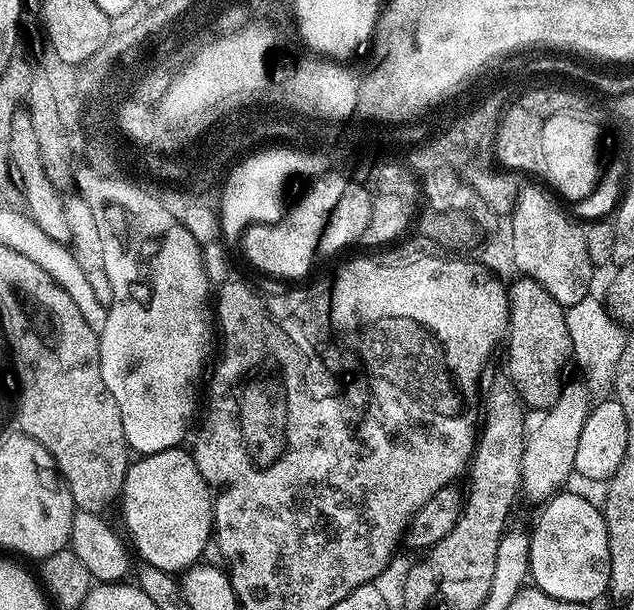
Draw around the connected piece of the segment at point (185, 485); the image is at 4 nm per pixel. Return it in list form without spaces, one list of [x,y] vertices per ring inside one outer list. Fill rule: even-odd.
[[[185,447],[169,448],[151,456],[142,456],[129,465],[120,497],[125,535],[133,551],[143,556],[146,564],[171,574],[181,574],[203,559],[206,543],[211,543],[214,531],[214,496],[211,485],[200,474],[193,455]]]

